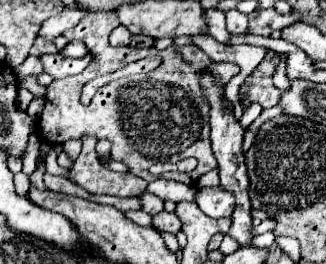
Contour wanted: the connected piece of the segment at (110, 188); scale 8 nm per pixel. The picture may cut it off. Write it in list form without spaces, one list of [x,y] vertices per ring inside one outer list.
[[[82,138],[82,152],[70,168],[70,180],[88,190],[90,194],[112,194],[120,198],[142,196],[148,182],[134,174],[120,174],[104,168],[94,152],[94,138]]]

